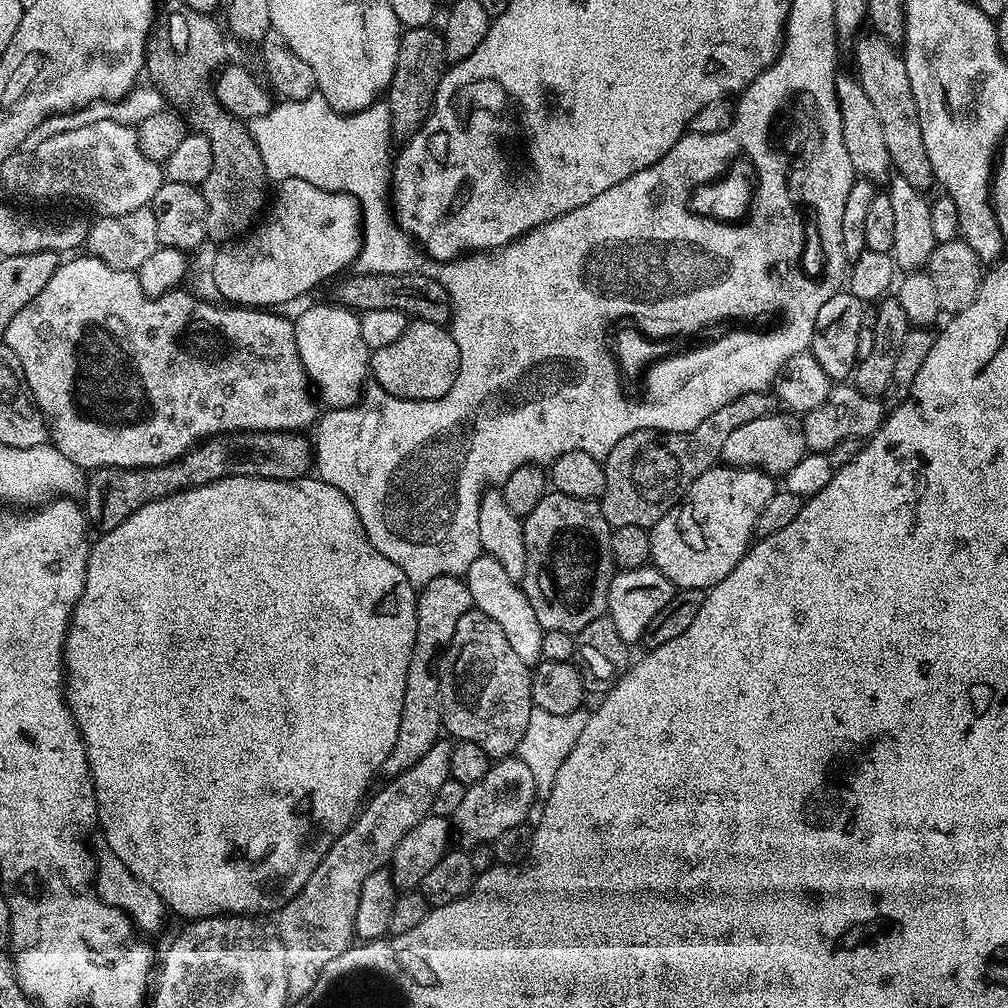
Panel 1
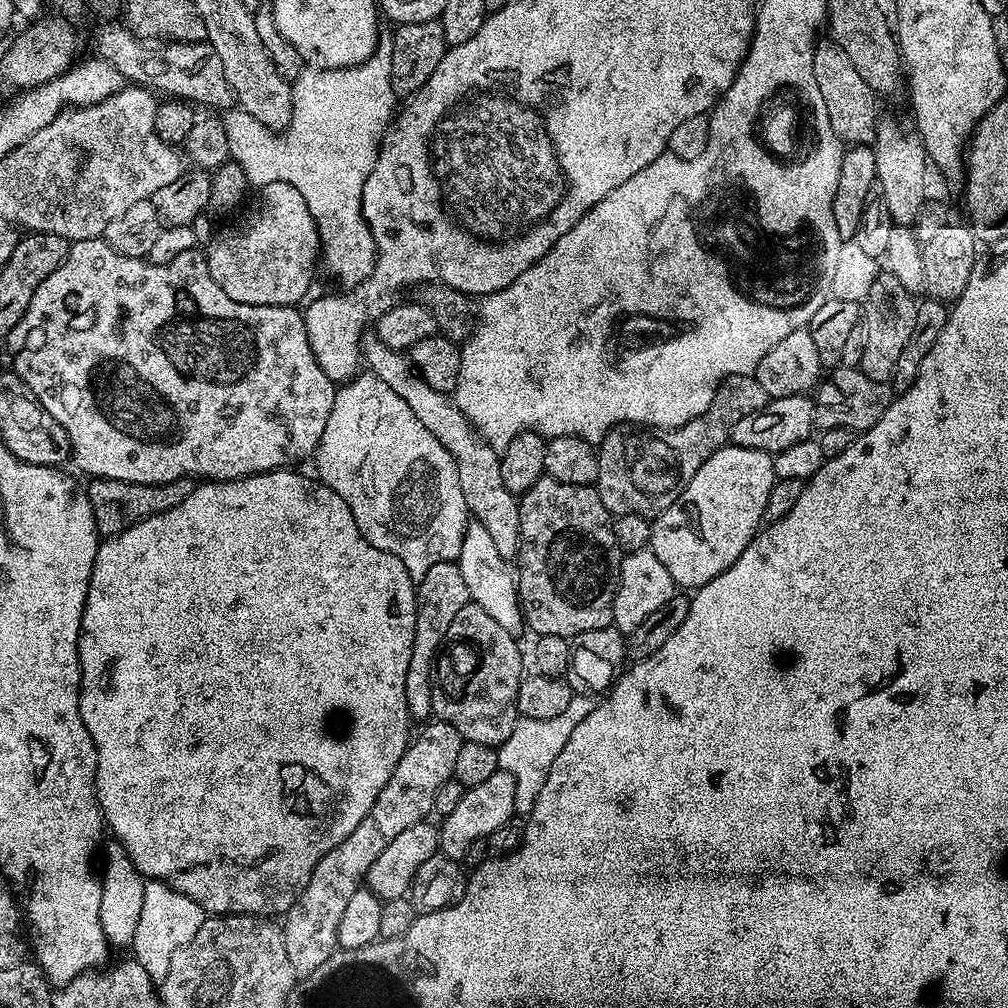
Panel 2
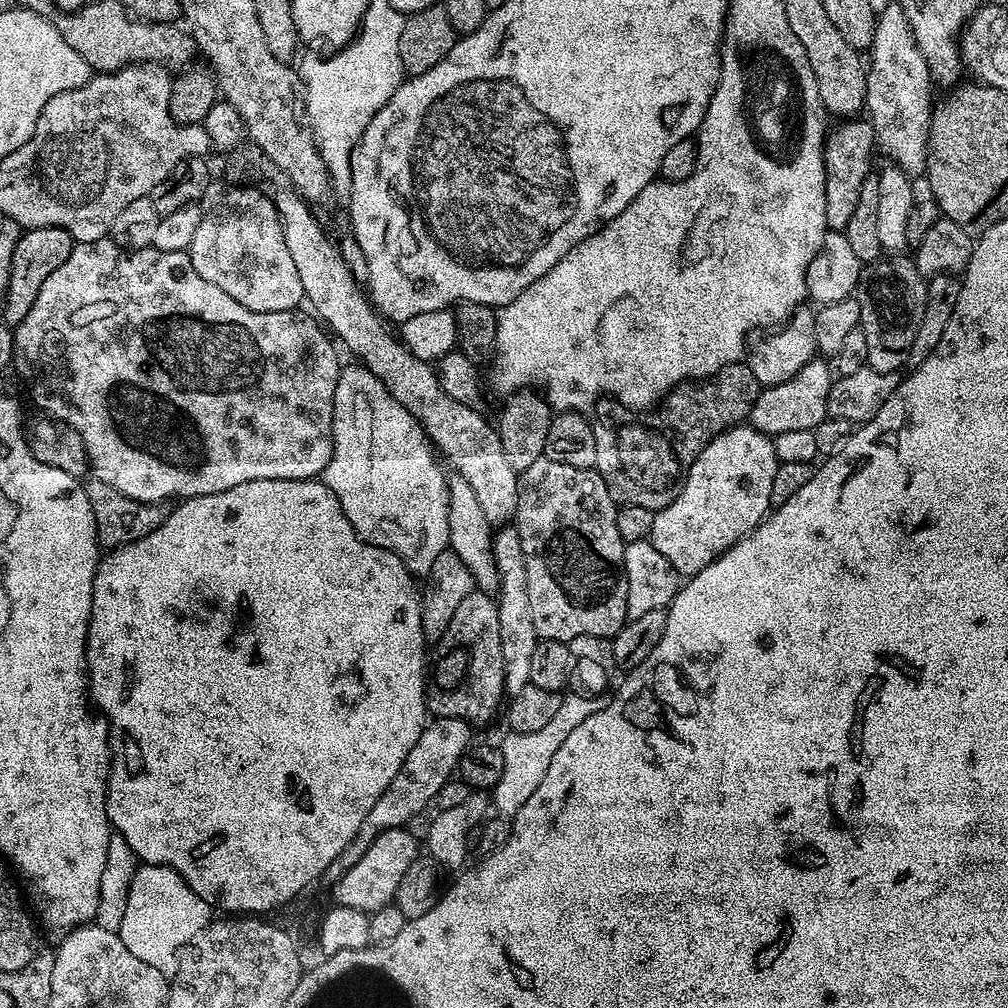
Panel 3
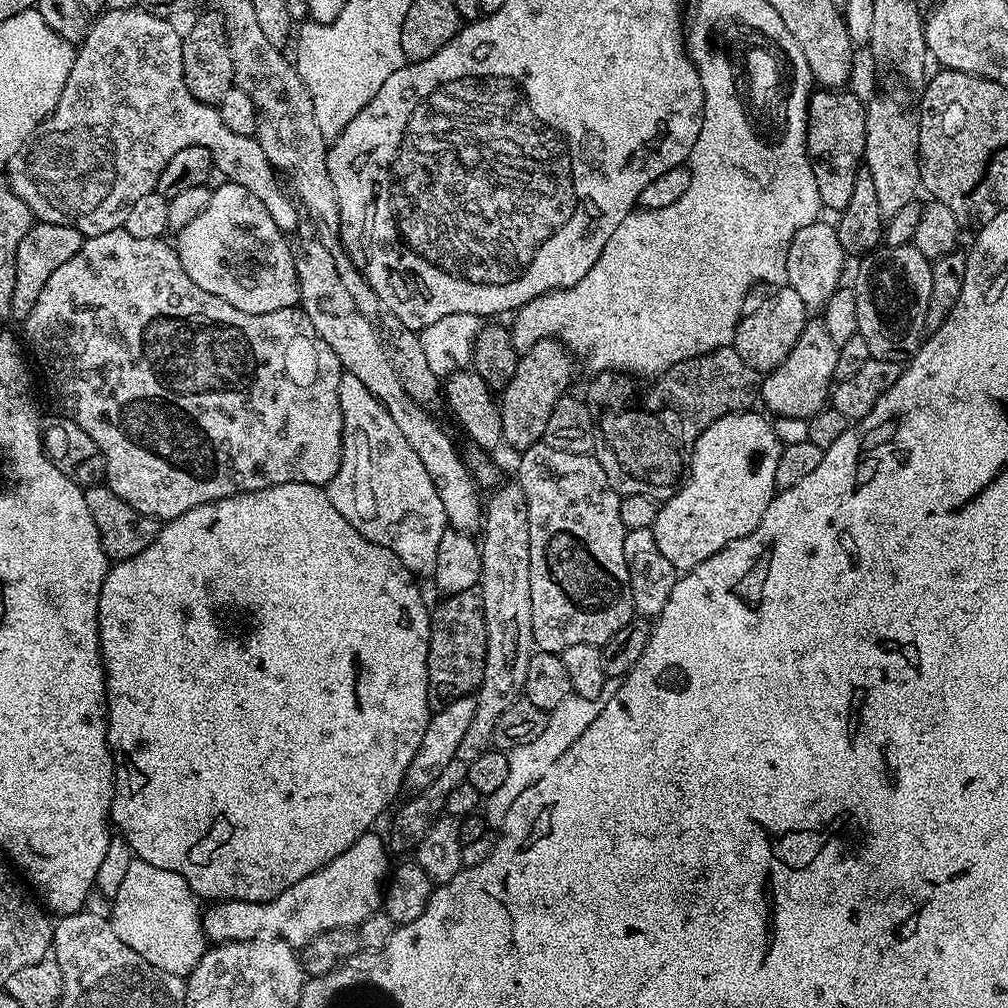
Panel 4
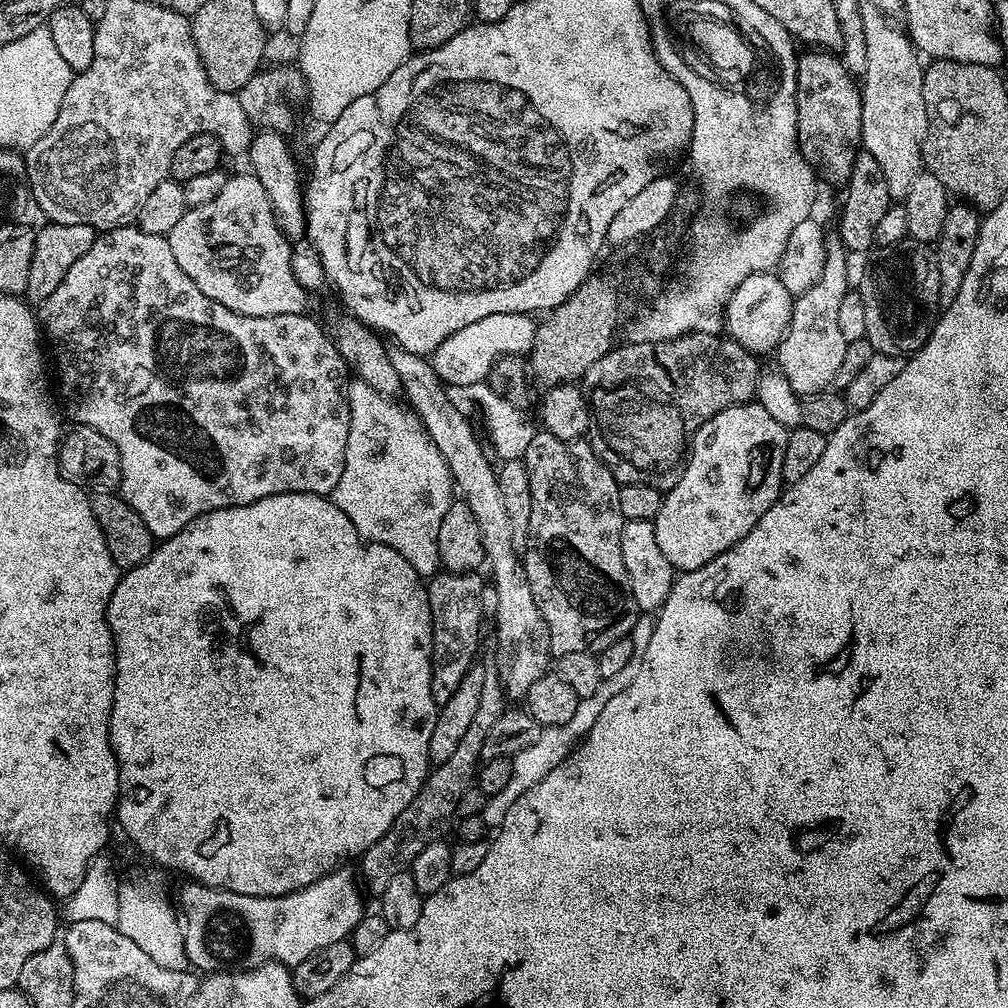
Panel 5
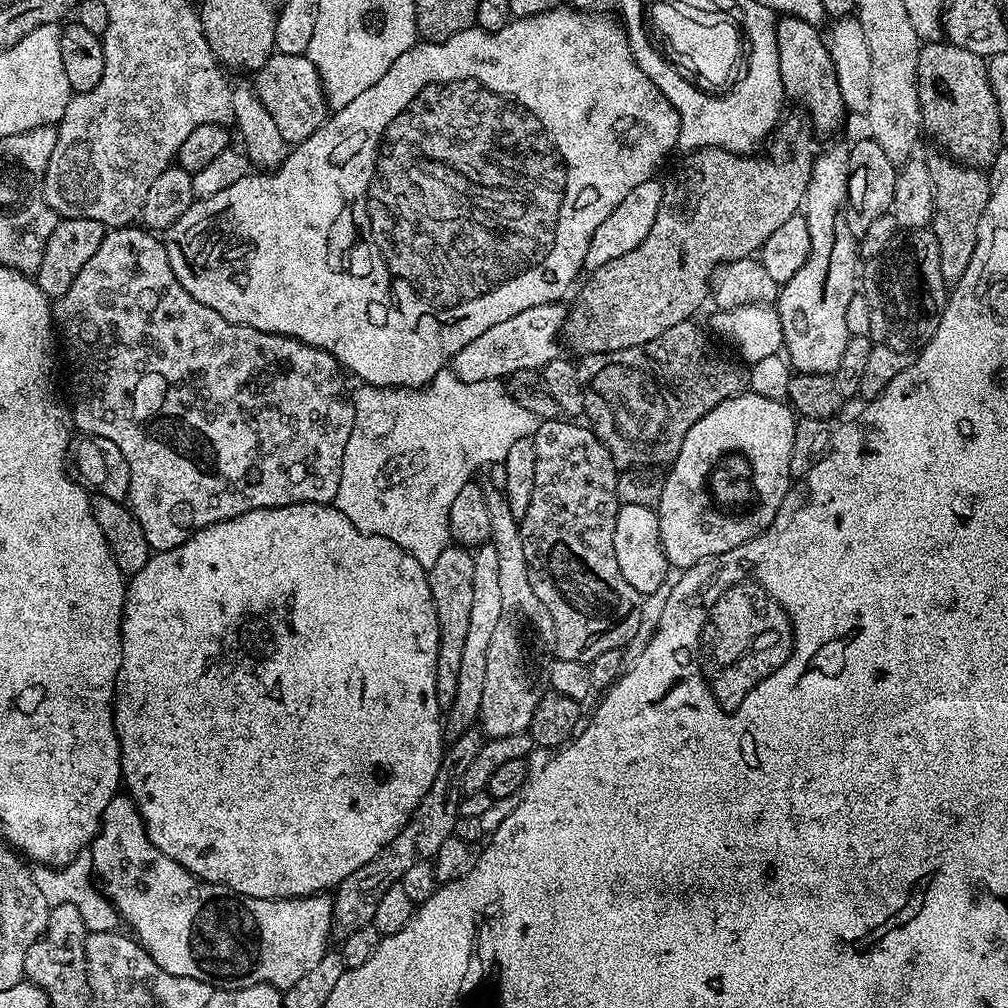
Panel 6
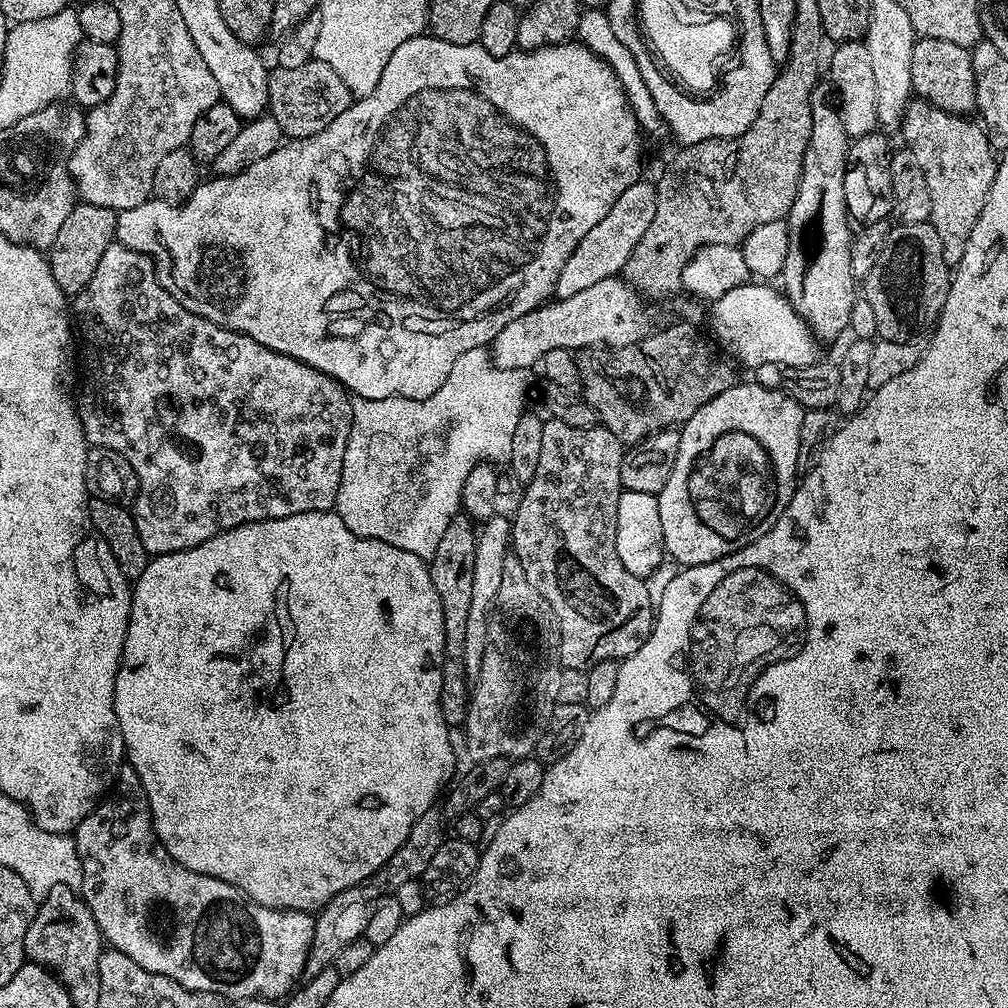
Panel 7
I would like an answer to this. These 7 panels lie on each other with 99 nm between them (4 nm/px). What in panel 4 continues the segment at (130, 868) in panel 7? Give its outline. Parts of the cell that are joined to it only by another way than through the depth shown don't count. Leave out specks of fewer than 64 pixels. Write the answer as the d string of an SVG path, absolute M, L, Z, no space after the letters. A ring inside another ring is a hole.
M369 830L364 832L362 835L355 840L342 854L338 854L338 858L334 858L326 866L322 866L314 874L310 874L306 878L302 878L302 882L294 882L294 886L290 886L290 890L286 890L282 894L278 894L278 898L273 900L267 900L259 904L258 902L238 902L237 900L221 900L213 903L211 906L203 909L203 923L204 923L204 934L207 939L211 941L213 945L217 944L228 944L232 940L285 940L287 944L292 945L293 948L300 950L303 949L304 945L309 944L311 940L318 934L322 934L326 930L334 930L335 928L346 928L349 930L355 929L360 925L363 920L370 918L370 914L381 911L382 901L384 898L384 890L386 887L386 881L390 876L390 864L388 868L388 856L390 857L390 848L380 836L375 836L375 831Z

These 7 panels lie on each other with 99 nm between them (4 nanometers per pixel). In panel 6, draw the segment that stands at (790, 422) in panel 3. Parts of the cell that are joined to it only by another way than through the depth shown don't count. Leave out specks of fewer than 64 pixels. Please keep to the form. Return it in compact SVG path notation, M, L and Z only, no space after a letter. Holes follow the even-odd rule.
M836 144L813 159L810 186L802 205L810 232L810 254L806 254L802 270L798 270L798 274L794 274L794 278L790 278L790 282L779 289L774 301L782 322L786 360L796 372L832 376L838 370L838 362L842 362L842 354L846 351L849 337L846 330L846 310L850 307L850 298L858 294L858 240L848 225L848 154L847 147Z

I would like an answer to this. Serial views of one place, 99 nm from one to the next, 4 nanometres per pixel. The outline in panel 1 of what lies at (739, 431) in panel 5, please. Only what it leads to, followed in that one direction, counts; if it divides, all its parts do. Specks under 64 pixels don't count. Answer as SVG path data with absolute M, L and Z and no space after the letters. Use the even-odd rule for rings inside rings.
M717 466L693 482L684 499L650 530L651 563L677 589L715 588L749 550L758 514L778 491L778 484L760 468Z

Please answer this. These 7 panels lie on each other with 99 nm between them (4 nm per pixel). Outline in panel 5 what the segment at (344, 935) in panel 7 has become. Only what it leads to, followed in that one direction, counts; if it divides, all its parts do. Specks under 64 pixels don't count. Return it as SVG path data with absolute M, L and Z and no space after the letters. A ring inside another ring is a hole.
M485 671L478 711L474 713L466 735L462 737L462 742L458 742L454 754L446 758L446 762L435 765L429 771L414 802L410 802L410 806L406 806L406 810L398 814L394 826L390 826L390 830L386 830L386 834L382 834L382 838L378 838L378 842L374 842L374 846L367 848L359 857L361 872L359 875L362 880L364 875L372 894L386 890L386 882L390 882L394 874L405 871L414 862L414 858L418 858L418 854L422 854L422 850L430 846L430 842L439 840L445 835L443 832L447 830L448 823L450 828L457 815L458 798L462 798L462 794L466 794L466 790L473 787L474 777L478 771L477 765L481 763L482 742L486 742L486 734L490 734L494 722L498 722L498 718L505 711L506 697L501 673Z

